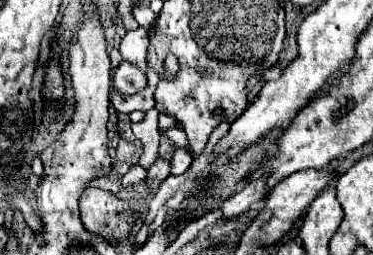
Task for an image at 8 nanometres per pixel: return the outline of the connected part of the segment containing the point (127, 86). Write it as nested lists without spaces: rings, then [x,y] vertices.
[[[122,62],[114,72],[112,84],[120,94],[130,96],[130,94],[140,92],[146,86],[146,74],[138,70],[136,66],[132,66],[130,62]]]

